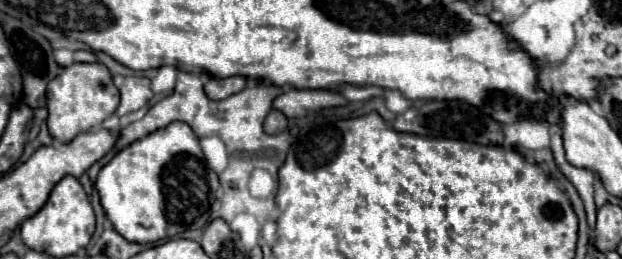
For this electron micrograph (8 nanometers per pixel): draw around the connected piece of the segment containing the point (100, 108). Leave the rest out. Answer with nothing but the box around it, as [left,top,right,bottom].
[48,64,120,144]

